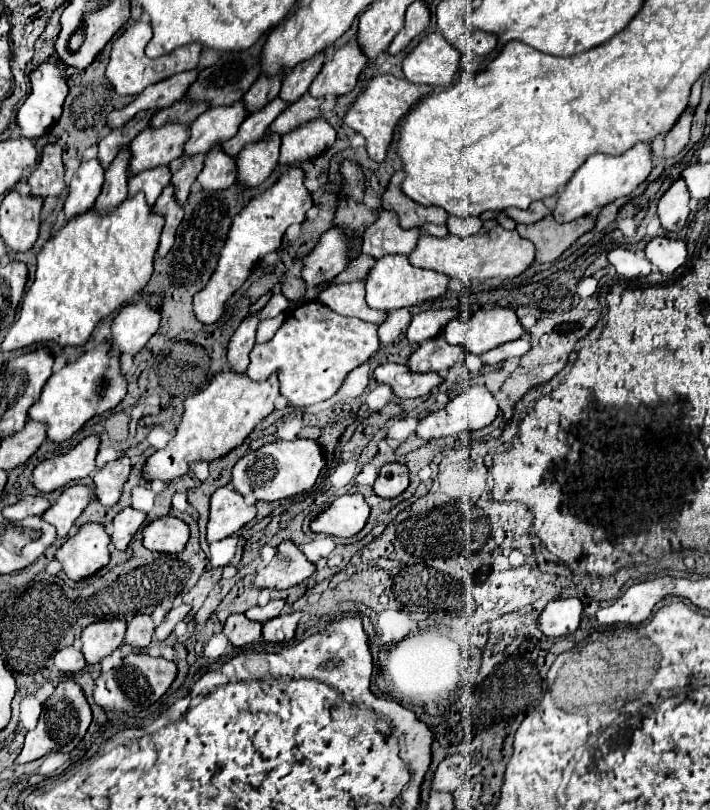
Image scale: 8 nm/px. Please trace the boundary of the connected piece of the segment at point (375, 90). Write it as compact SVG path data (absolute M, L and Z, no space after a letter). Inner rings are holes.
M381 74L375 76L369 86L365 88L363 94L357 96L355 104L347 110L345 114L345 124L351 126L355 132L363 134L367 138L367 152L375 162L383 162L387 158L387 150L391 146L393 134L395 134L395 126L399 124L399 120L411 110L411 106L415 102L419 102L421 98L425 98L427 94L431 94L433 88L425 86L425 84L413 84L409 80L399 80L391 74Z

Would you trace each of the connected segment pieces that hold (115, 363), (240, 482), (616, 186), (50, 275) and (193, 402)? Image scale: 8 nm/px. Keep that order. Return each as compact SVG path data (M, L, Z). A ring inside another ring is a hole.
M101 342L101 344L93 346L91 350L87 350L85 354L81 354L75 362L67 364L63 370L59 370L57 374L53 374L47 380L47 384L45 384L45 388L41 392L41 400L35 402L29 408L29 418L47 426L47 440L57 442L57 444L69 440L87 420L91 420L93 416L103 414L103 412L115 408L125 398L125 394L127 394L127 382L125 382L125 378L119 372L119 360L113 358L113 356L109 356L107 350L109 350L107 342Z
M279 440L279 442L263 444L259 450L245 454L233 466L231 482L235 490L251 504L259 500L275 502L311 490L323 466L325 466L325 458L315 440L293 440L293 442Z
M637 142L633 148L619 156L611 154L593 154L587 162L573 174L567 186L557 194L557 204L553 208L553 216L557 222L571 222L581 216L593 214L615 198L631 194L653 170L653 152L649 142Z
M137 194L135 198L127 198L127 200L125 200L113 214L109 214L109 216L97 216L93 210L89 210L89 212L85 212L85 214L69 220L69 224L65 224L51 240L47 240L45 246L43 246L43 250L39 252L39 256L37 256L35 282L33 282L31 288L25 292L25 298L23 298L23 302L21 302L19 320L17 320L17 322L11 326L11 330L7 332L7 336L5 336L3 344L1 344L1 350L3 350L3 352L11 352L11 350L15 350L15 348L27 348L27 346L33 346L33 344L37 344L37 342L57 342L57 344L63 346L63 348L65 348L65 346L73 346L73 348L75 348L75 346L83 346L85 342L89 342L95 326L97 326L103 318L107 318L107 316L113 314L115 310L123 308L127 302L133 302L133 300L145 290L145 286L147 286L147 282L149 282L149 278L151 278L151 274L153 274L153 258L155 258L155 252L157 252L161 228L163 228L163 218L157 216L157 214L153 214L153 208L147 206L145 196L141 196L141 194Z
M219 372L213 376L207 388L189 396L185 400L185 414L177 426L175 438L151 458L143 466L145 480L173 480L177 476L187 474L187 464L197 460L215 460L231 452L239 446L253 428L269 416L275 408L275 400L281 396L279 392L279 378L269 376L269 380L255 382L245 376L245 372Z

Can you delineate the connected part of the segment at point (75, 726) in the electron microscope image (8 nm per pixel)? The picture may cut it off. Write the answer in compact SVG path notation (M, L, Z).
M67 680L67 682L59 682L55 692L49 696L49 700L43 704L43 712L39 718L39 724L35 730L25 734L25 744L21 748L21 752L17 754L15 762L17 764L25 764L31 760L37 760L49 752L71 752L85 736L89 724L91 724L91 708L85 700L83 690Z

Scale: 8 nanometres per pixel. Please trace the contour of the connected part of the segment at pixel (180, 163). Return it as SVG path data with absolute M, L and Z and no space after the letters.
M199 154L195 158L181 156L181 158L177 158L169 164L169 170L171 170L171 176L173 176L171 184L175 188L175 200L179 204L185 204L193 182L197 180L199 172L203 170L203 162L205 162L205 158Z

